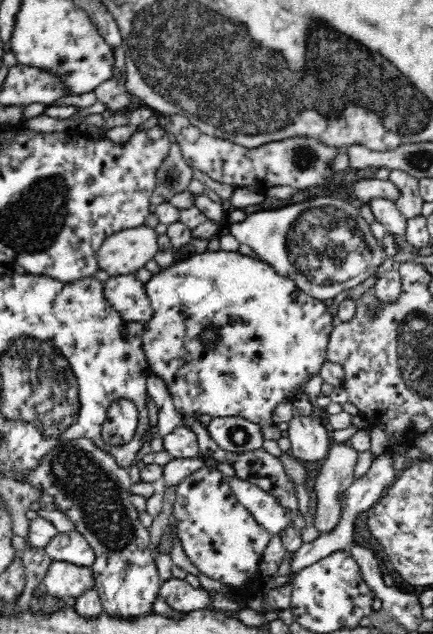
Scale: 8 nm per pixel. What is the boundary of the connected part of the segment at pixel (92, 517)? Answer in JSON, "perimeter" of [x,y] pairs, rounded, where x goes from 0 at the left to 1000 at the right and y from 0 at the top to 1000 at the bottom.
{"perimeter":[[[203,691],[143,692],[58,756],[65,765],[125,784],[122,795],[212,861],[219,883],[210,899],[233,935],[238,964],[277,975],[351,967],[374,918],[360,877],[342,868],[342,833],[328,828],[321,808],[300,790],[307,762],[298,740],[273,733],[259,718]]]}

